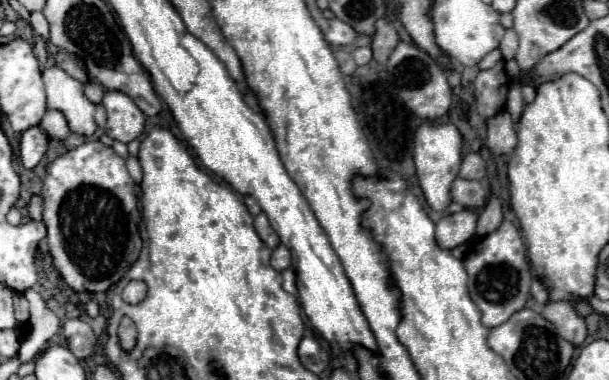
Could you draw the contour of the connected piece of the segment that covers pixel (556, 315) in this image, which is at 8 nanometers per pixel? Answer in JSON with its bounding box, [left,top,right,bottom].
[542,300,586,346]

